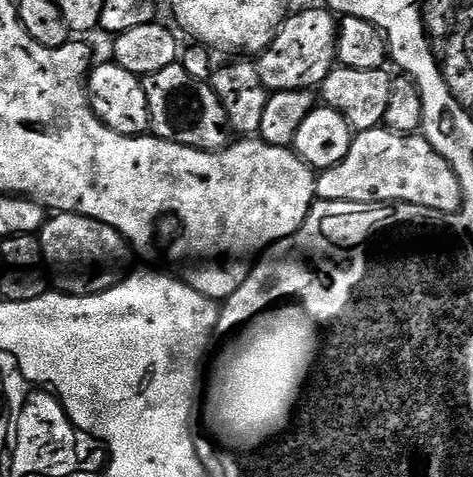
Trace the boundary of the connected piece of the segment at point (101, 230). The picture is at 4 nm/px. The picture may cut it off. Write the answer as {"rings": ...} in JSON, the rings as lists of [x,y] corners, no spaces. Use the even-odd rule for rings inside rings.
{"rings":[[[74,212],[50,215],[41,227],[39,239],[44,263],[53,267],[53,272],[61,283],[62,293],[94,296],[97,292],[106,292],[122,279],[126,271],[125,237],[111,226],[89,216],[76,216]]]}

